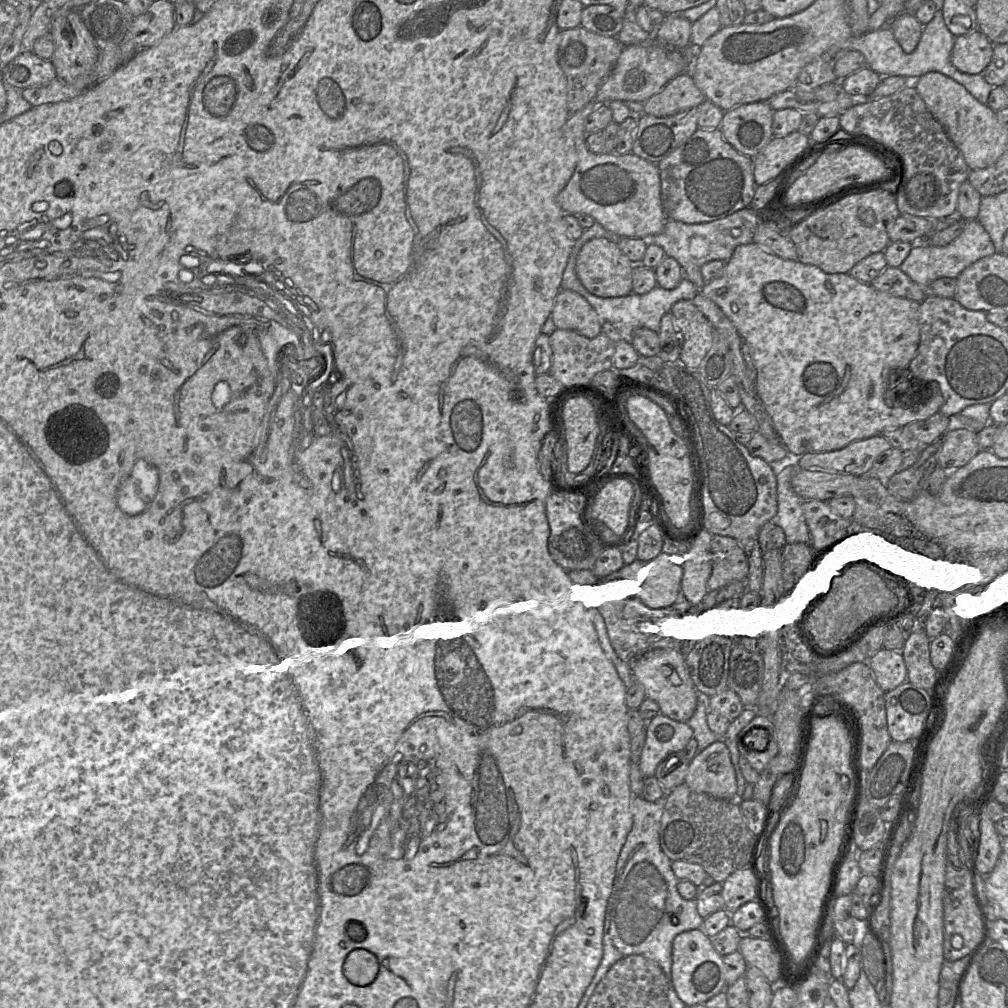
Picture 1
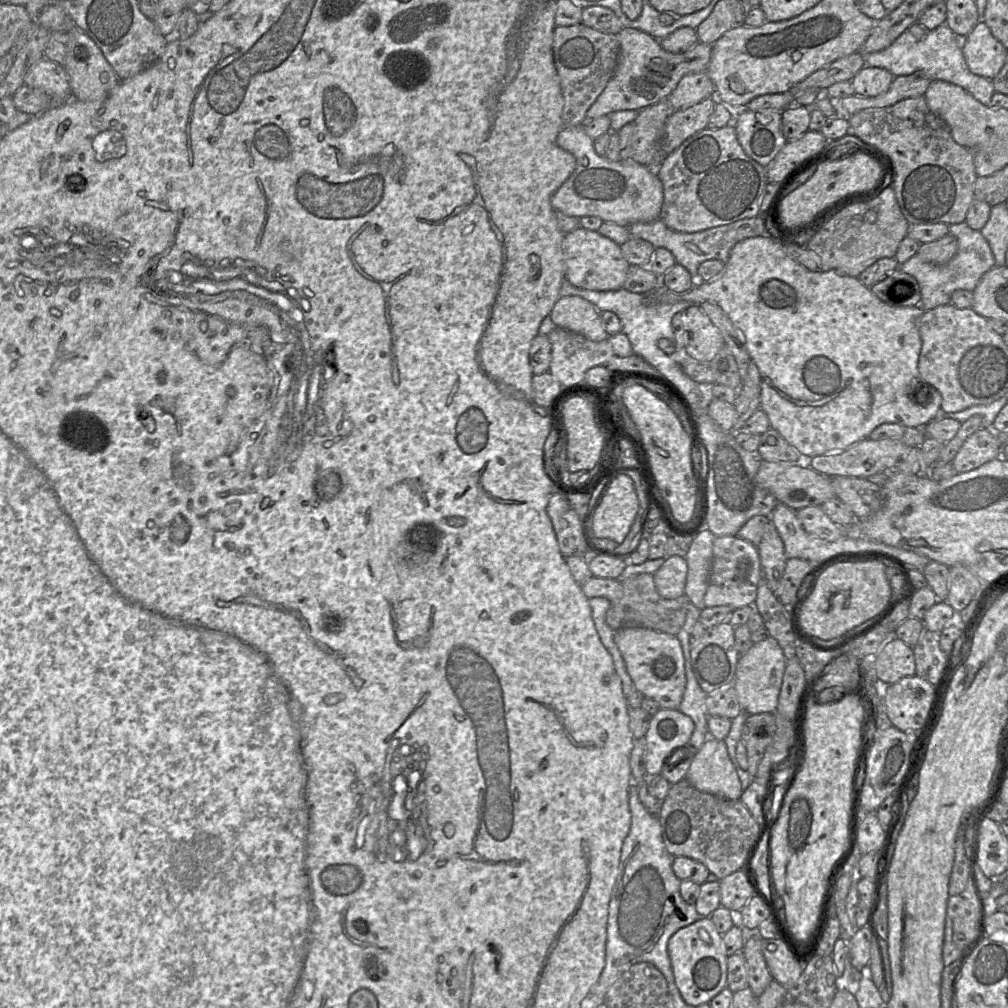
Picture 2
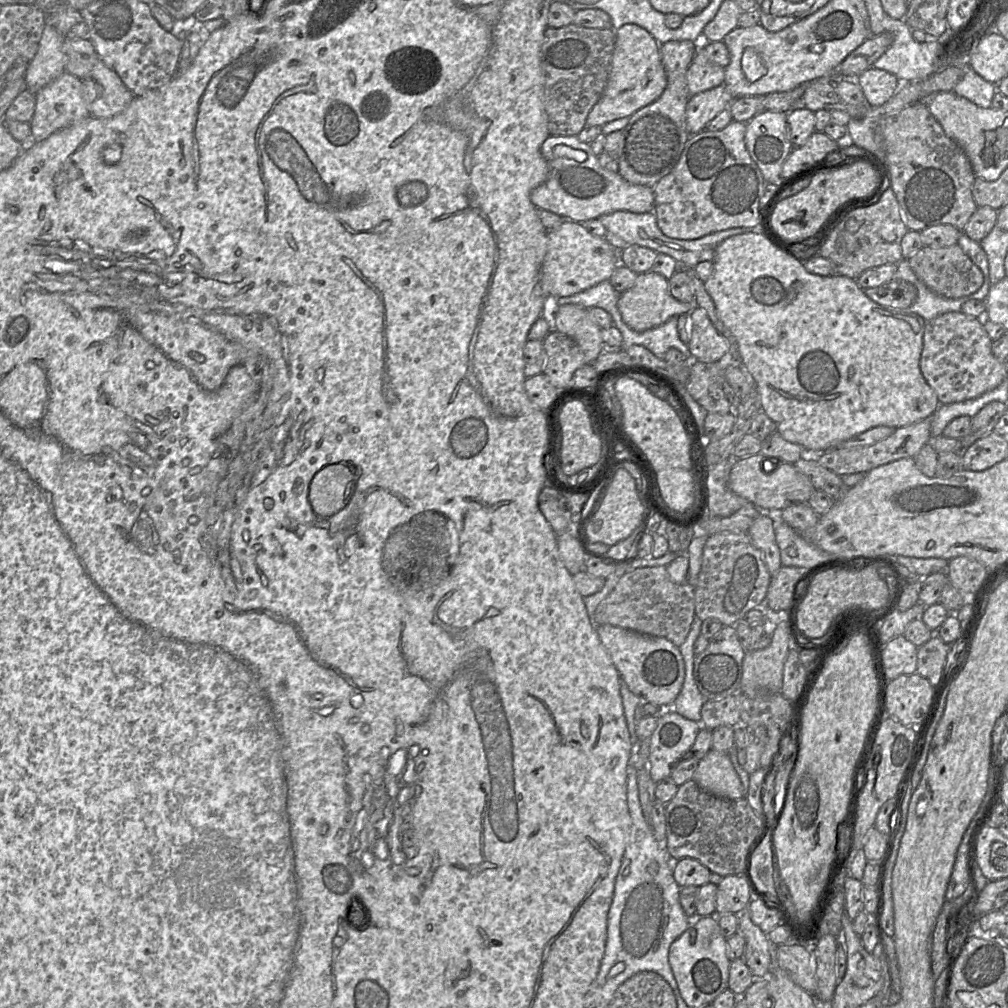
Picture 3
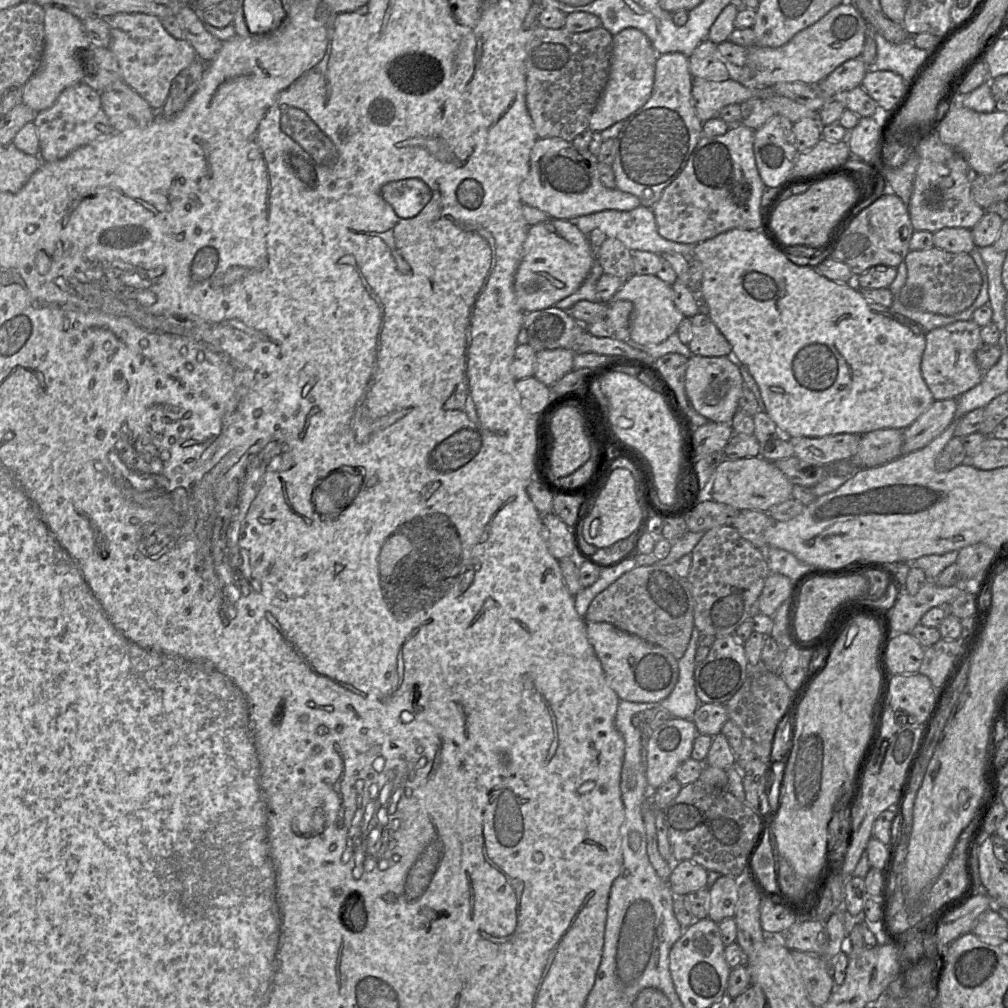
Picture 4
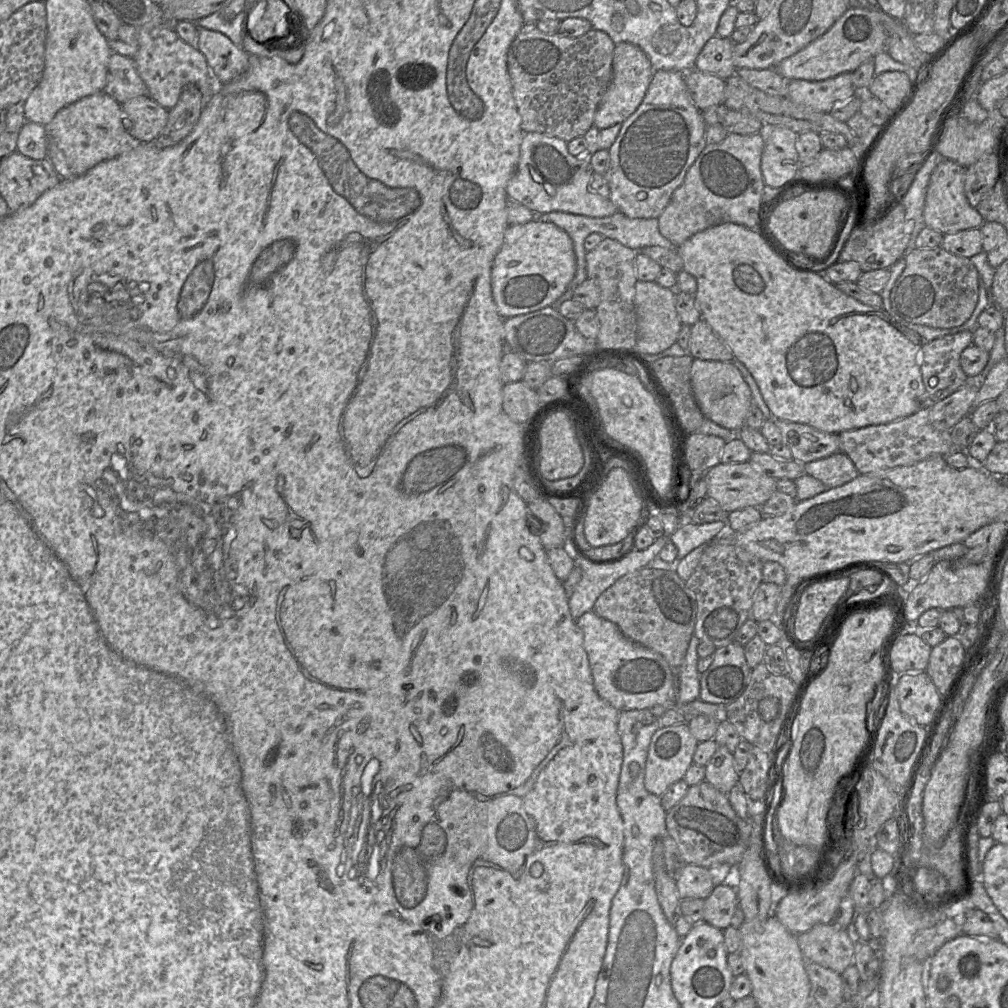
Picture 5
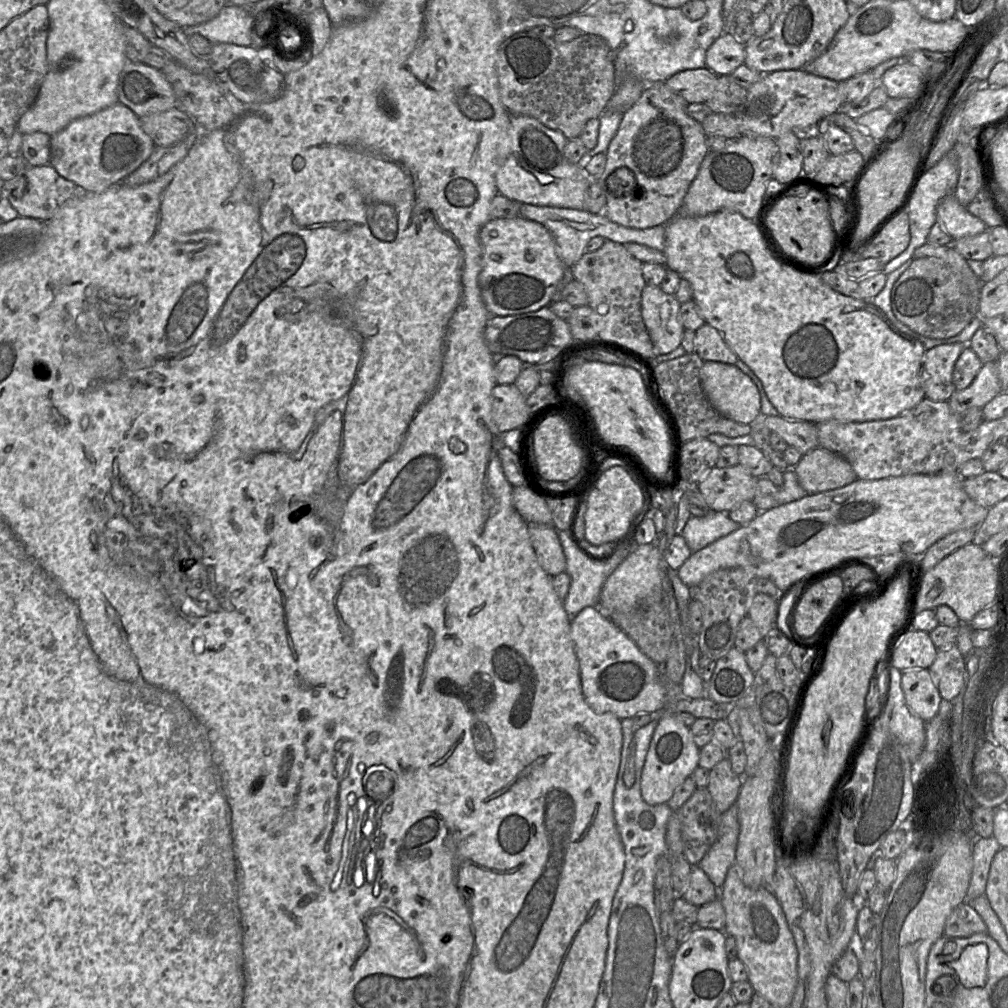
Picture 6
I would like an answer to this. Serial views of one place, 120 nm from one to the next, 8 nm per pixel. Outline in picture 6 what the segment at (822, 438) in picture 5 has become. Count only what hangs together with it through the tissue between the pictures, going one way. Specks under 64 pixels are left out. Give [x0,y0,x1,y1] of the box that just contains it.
[765,416,818,455]

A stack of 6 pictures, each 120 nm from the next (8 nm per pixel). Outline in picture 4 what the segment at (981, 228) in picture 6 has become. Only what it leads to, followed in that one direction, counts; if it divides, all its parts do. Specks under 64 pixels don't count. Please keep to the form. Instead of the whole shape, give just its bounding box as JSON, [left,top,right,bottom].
[906,124,985,233]

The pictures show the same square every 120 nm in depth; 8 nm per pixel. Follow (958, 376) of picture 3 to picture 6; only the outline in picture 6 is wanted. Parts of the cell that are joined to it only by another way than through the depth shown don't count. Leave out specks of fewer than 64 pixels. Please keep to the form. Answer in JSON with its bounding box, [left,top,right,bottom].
[923,343,968,401]

